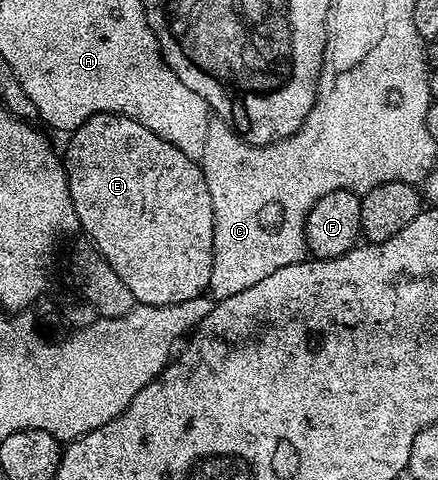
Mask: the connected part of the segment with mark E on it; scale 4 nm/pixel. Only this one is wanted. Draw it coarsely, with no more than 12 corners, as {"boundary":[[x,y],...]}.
{"boundary":[[114,112],[63,152],[80,231],[136,303],[206,295],[202,165]]}

